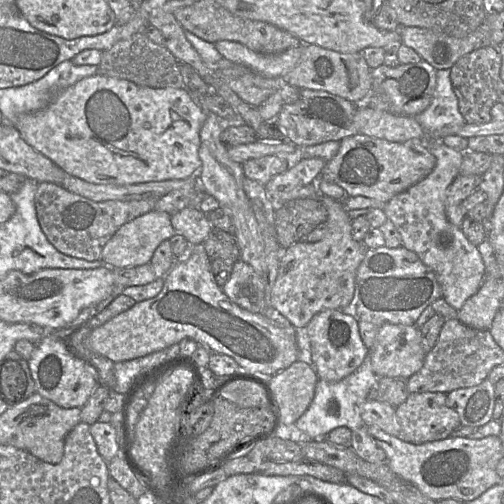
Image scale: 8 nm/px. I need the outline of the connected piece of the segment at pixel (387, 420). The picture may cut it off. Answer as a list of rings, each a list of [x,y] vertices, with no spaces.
[[[366,400],[360,406],[360,415],[365,427],[374,425],[401,439],[401,427],[395,407],[379,400]]]

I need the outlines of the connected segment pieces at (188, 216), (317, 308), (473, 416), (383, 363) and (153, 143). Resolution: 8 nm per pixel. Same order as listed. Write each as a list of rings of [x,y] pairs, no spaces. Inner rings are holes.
[[[186,207],[171,215],[171,224],[191,246],[203,244],[214,228],[208,215],[194,207]]]
[[[322,195],[320,201],[328,212],[326,234],[320,241],[299,241],[282,251],[271,291],[271,306],[295,328],[306,327],[323,310],[342,310],[349,305],[354,296],[356,272],[367,249],[353,240],[352,220],[342,202]]]
[[[486,378],[479,385],[453,390],[446,394],[446,402],[457,412],[461,425],[483,426],[492,420],[495,384]]]
[[[390,323],[380,327],[369,351],[377,377],[405,379],[421,369],[426,355],[418,327]]]
[[[97,73],[58,92],[46,108],[19,115],[16,117],[13,126],[19,131],[26,143],[53,161],[67,174],[94,184],[130,185],[164,180],[187,179],[197,176],[202,165],[198,154],[200,147],[200,130],[206,117],[206,112],[200,107],[194,99],[194,96],[186,88],[151,88],[137,85],[129,80]]]

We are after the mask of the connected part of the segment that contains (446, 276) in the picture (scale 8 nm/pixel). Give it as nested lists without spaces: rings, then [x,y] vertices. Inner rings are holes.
[[[426,140],[426,148],[436,158],[431,173],[405,191],[396,194],[383,207],[387,220],[398,230],[402,247],[417,254],[436,276],[445,301],[459,311],[485,279],[485,264],[478,246],[471,243],[460,227],[451,224],[445,214],[445,192],[460,175],[464,152],[447,147],[441,140]]]

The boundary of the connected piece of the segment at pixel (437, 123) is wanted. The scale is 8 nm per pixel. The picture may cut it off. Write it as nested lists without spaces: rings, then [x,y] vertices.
[[[450,69],[437,70],[436,81],[431,104],[414,116],[424,129],[426,139],[433,139],[432,134],[443,127],[461,127],[466,124],[452,87]]]

